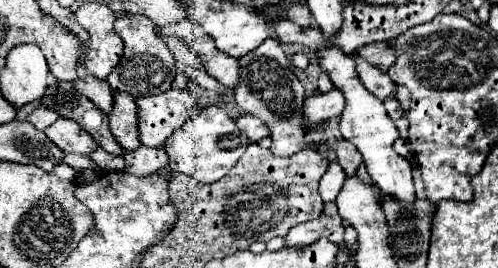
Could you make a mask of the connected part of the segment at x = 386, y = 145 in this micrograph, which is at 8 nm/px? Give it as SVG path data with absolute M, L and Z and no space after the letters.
M327 48L317 52L321 68L329 74L333 84L343 92L345 96L345 110L341 114L341 134L345 140L355 144L355 148L363 154L365 168L371 176L371 180L379 186L383 196L393 196L397 202L401 202L405 208L411 208L415 204L415 190L413 190L413 178L411 178L411 164L401 158L393 150L393 142L399 138L399 130L389 118L387 110L383 108L383 102L367 92L363 84L357 78L355 60L351 56L345 56L343 52L337 52L337 48Z

